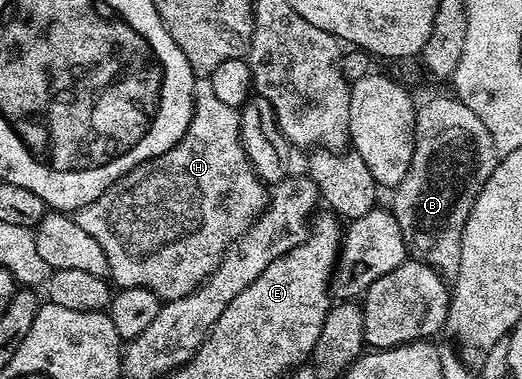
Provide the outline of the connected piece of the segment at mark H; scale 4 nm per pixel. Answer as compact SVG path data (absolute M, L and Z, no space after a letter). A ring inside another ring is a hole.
M207 78L196 79L194 98L195 109L189 126L172 148L129 170L96 200L89 202L89 206L74 213L81 230L97 238L101 250L105 250L105 262L109 262L114 287L151 290L163 302L196 292L223 261L231 244L265 211L269 199L268 185L251 167L243 149L240 113L228 101L217 98Z

